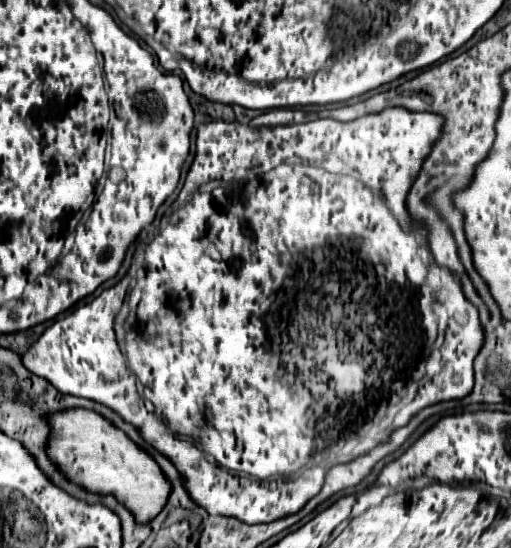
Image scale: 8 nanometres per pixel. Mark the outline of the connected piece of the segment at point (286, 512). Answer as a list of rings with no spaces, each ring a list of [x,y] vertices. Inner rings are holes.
[[[392,106],[392,108],[380,110],[376,114],[364,114],[362,118],[356,118],[356,120],[350,120],[350,122],[322,118],[322,120],[312,120],[312,122],[302,122],[302,124],[268,126],[268,128],[250,128],[250,126],[240,124],[240,122],[208,120],[196,132],[196,154],[194,154],[192,166],[188,170],[188,176],[184,180],[184,188],[180,192],[182,196],[190,196],[190,202],[186,200],[186,206],[174,210],[168,224],[164,224],[160,234],[148,244],[146,254],[144,254],[144,280],[138,280],[138,284],[132,290],[130,300],[128,300],[130,314],[132,314],[132,326],[136,330],[136,340],[132,340],[128,336],[128,326],[126,326],[124,352],[126,352],[126,358],[128,358],[128,368],[138,378],[138,382],[144,386],[144,398],[148,398],[154,404],[156,414],[170,428],[166,424],[162,424],[162,420],[156,414],[146,412],[146,408],[144,408],[144,404],[142,404],[142,400],[136,392],[136,378],[132,378],[132,374],[126,370],[126,358],[120,352],[120,346],[118,346],[114,330],[112,330],[114,316],[120,311],[127,293],[129,276],[124,277],[114,288],[104,290],[92,302],[76,308],[74,312],[70,312],[62,320],[56,320],[20,356],[24,368],[32,370],[36,376],[48,380],[62,394],[80,396],[80,398],[100,402],[100,404],[112,408],[116,414],[120,414],[120,418],[126,424],[132,424],[140,432],[144,442],[148,442],[154,450],[164,454],[176,466],[176,470],[182,476],[182,484],[184,484],[190,500],[196,506],[204,508],[210,516],[238,518],[240,522],[246,522],[246,524],[266,524],[266,522],[276,522],[276,520],[282,520],[286,516],[292,516],[292,514],[300,512],[304,508],[304,504],[310,498],[314,498],[314,494],[320,492],[326,472],[331,467],[336,466],[336,464],[346,464],[362,456],[362,454],[366,454],[374,446],[385,443],[388,436],[390,436],[390,430],[406,426],[422,408],[438,404],[438,402],[446,402],[446,400],[466,398],[470,394],[470,390],[474,388],[472,364],[474,364],[474,358],[478,356],[478,350],[482,350],[484,342],[484,330],[482,324],[480,324],[478,310],[476,310],[476,306],[472,306],[466,300],[466,296],[462,292],[460,278],[452,270],[434,268],[438,264],[434,264],[434,256],[428,248],[428,228],[422,220],[412,220],[410,212],[408,212],[408,206],[406,206],[408,192],[410,192],[414,180],[418,178],[424,160],[430,156],[434,144],[442,138],[442,130],[444,130],[444,118],[440,118],[438,114],[434,114],[434,112],[410,112],[404,106]],[[308,164],[322,166],[322,168],[318,168],[316,174],[312,174]],[[340,174],[354,174],[358,180],[356,178],[344,178],[344,182],[340,182],[342,180]],[[438,327],[446,329],[442,344],[442,372],[424,384],[414,381],[408,383],[406,389],[410,393],[410,402],[403,402],[403,407],[399,408],[400,410],[397,413],[390,412],[389,402],[387,399],[384,400],[384,396],[388,398],[392,394],[394,378],[408,378],[408,368],[430,356],[430,350],[432,350],[436,334],[438,334],[436,332]],[[378,346],[386,346],[386,354],[382,354],[382,358],[386,358],[386,362],[382,362],[382,370],[374,370],[374,378],[364,380],[362,368],[366,368],[366,362],[374,362],[374,354],[378,354]],[[348,390],[360,390],[360,396],[354,402],[342,402],[342,396]],[[170,430],[178,436],[192,438],[200,446],[200,450],[190,442],[186,442],[186,440],[174,438],[174,434]],[[296,474],[298,474],[298,480],[277,479],[273,481],[273,484],[261,486],[263,485],[261,484],[262,480],[266,480],[270,476],[296,478]]]

